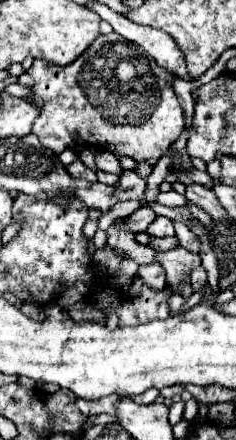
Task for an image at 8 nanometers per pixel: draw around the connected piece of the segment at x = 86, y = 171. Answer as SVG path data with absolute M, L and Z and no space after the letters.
M76 158L72 164L66 166L66 172L70 172L70 176L74 178L84 178L84 180L96 180L96 172L90 170L86 164L82 164L80 158Z

